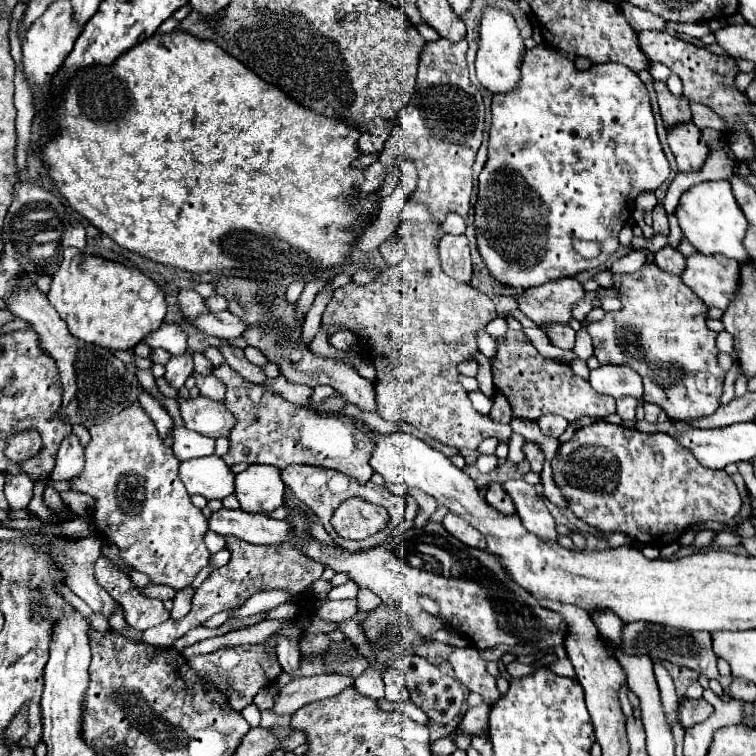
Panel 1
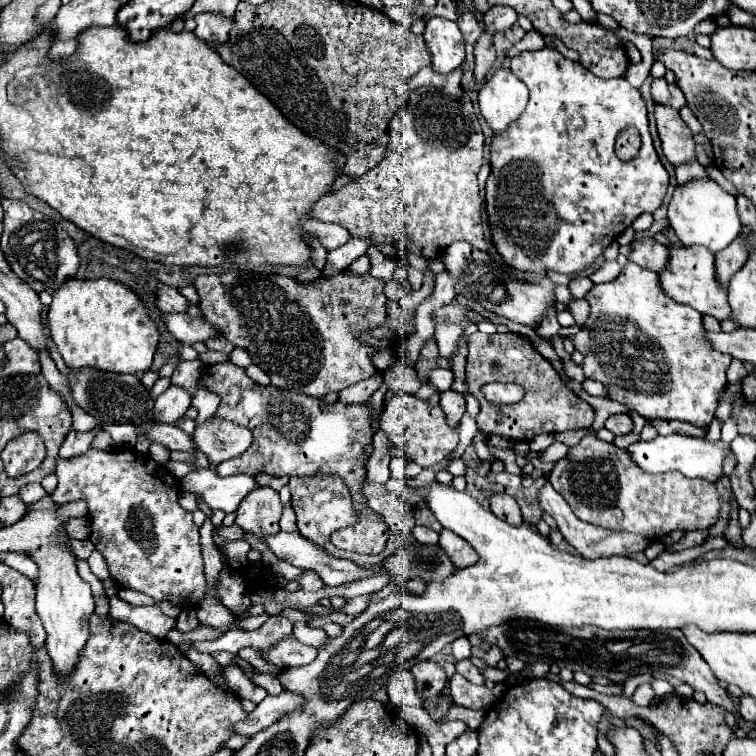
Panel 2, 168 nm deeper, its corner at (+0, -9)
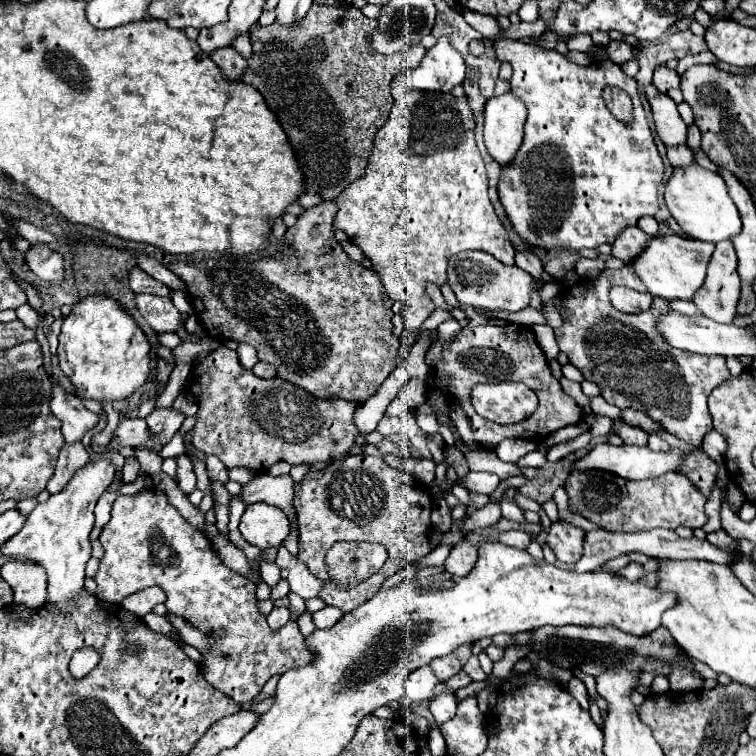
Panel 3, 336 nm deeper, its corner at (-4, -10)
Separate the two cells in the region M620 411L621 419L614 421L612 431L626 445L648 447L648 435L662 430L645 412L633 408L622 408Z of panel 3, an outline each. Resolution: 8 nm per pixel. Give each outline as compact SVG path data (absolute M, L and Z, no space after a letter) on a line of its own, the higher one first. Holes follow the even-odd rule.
M622 408L621 419L629 426L640 428L645 433L652 434L654 431L661 431L662 428L655 423L645 412L633 408Z
M622 419L614 421L612 431L616 433L626 445L648 447L648 433L640 428L629 426Z

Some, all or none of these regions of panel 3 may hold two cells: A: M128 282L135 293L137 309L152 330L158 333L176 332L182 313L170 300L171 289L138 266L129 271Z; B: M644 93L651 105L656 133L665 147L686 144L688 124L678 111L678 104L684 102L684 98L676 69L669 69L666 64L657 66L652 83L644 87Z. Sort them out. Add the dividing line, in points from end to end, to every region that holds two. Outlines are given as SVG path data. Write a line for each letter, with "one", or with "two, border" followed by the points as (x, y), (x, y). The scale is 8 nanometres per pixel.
A: two, border (135, 293), (153, 293), (169, 297)
B: two, border (652, 82), (664, 93), (677, 105)

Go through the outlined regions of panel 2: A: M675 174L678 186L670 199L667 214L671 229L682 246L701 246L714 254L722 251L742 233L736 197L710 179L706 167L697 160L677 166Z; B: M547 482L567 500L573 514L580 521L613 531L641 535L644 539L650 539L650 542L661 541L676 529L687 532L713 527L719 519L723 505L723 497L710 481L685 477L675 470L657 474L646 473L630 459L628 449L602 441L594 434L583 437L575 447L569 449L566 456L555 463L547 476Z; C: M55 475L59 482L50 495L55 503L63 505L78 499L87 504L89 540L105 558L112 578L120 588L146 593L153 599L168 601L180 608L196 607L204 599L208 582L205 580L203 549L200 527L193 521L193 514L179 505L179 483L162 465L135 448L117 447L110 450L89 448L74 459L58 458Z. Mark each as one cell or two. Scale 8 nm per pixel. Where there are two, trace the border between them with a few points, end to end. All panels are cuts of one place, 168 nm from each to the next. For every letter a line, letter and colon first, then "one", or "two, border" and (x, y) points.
A: two, border (708, 178), (701, 177), (678, 184)
B: one
C: one

